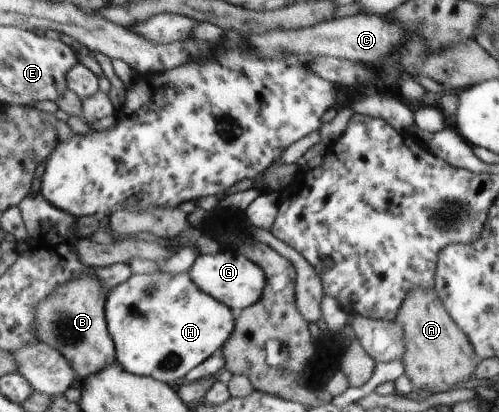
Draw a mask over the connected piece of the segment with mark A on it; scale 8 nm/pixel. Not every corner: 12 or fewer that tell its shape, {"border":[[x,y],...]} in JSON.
{"border":[[433,286],[394,322],[414,390],[444,392],[472,374],[474,350]]}

